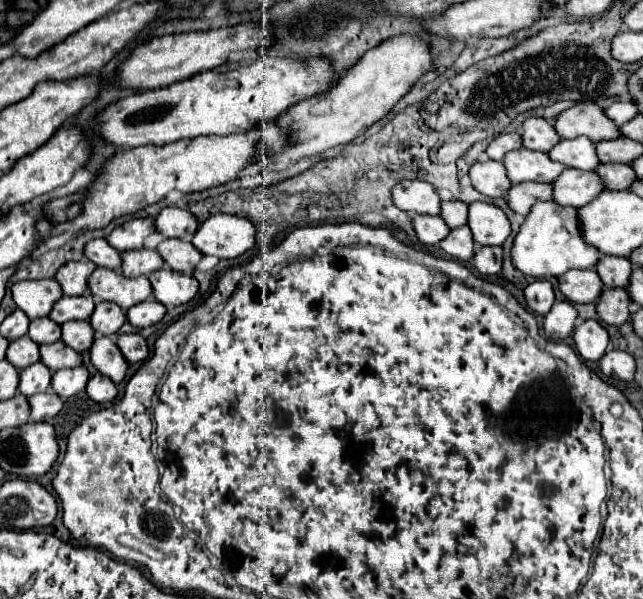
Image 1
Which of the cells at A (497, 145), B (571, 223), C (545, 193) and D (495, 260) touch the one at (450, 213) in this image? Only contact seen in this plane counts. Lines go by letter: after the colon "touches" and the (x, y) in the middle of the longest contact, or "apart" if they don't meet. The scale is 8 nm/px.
A: apart
B: apart
C: apart
D: apart

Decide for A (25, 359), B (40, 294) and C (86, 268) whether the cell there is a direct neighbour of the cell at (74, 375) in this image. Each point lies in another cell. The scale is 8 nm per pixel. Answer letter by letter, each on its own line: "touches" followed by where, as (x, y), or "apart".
A: apart
B: apart
C: apart

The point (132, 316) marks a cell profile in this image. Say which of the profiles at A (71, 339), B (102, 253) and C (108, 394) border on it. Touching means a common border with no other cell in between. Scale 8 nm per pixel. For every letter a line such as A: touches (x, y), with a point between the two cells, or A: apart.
A: apart
B: apart
C: apart

